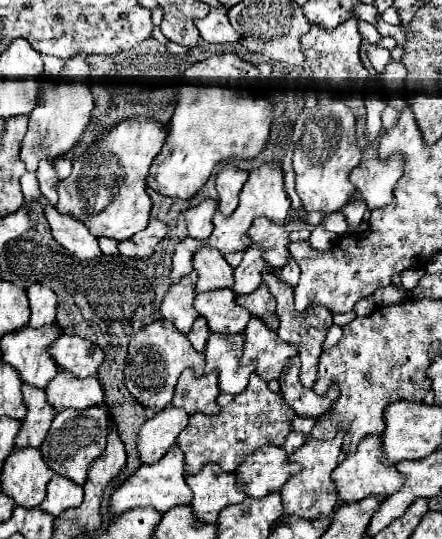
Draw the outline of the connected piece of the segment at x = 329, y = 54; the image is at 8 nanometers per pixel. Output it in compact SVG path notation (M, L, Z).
M347 20L333 30L325 30L319 24L311 24L309 32L301 36L301 52L307 58L307 66L313 72L315 80L365 80L369 70L363 66L359 58L361 32L357 20Z

